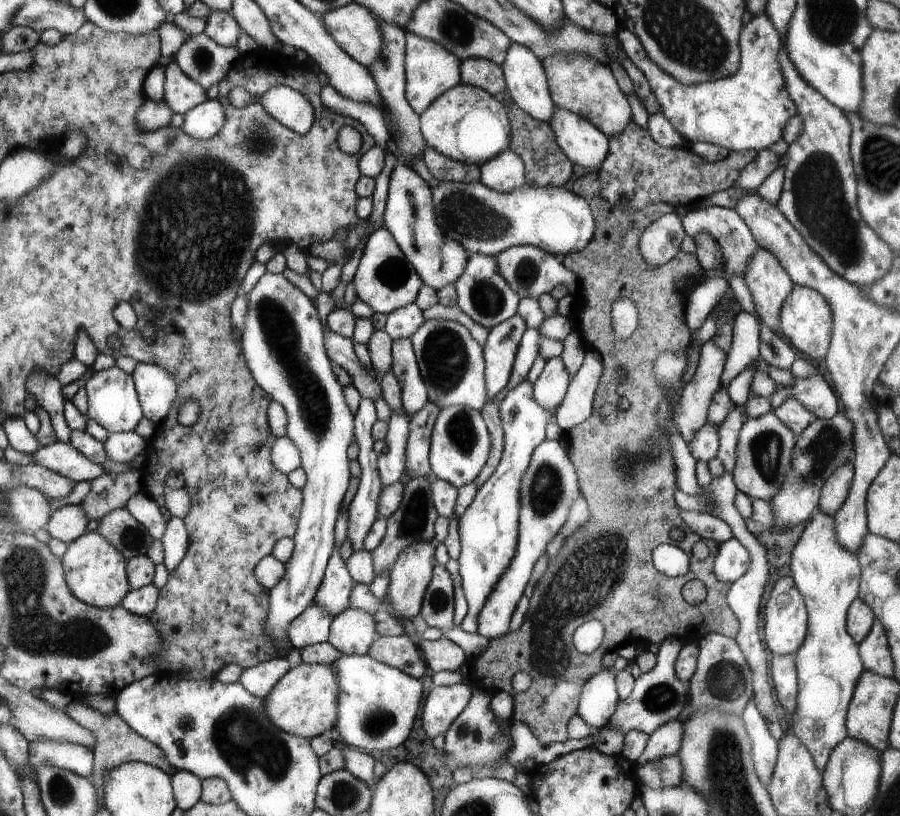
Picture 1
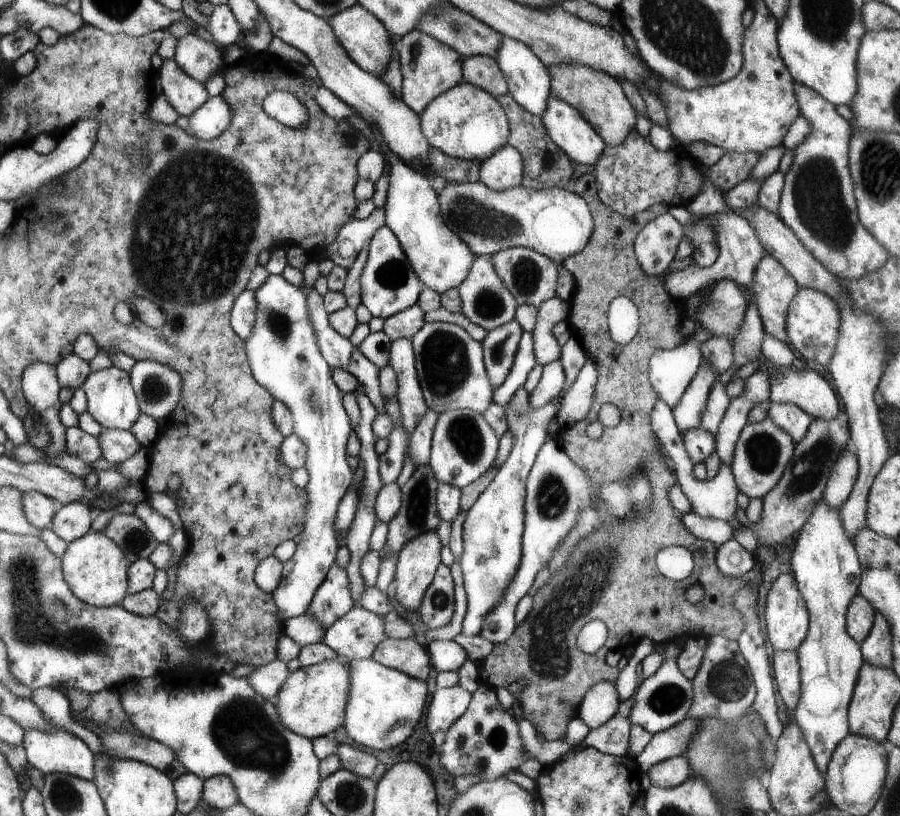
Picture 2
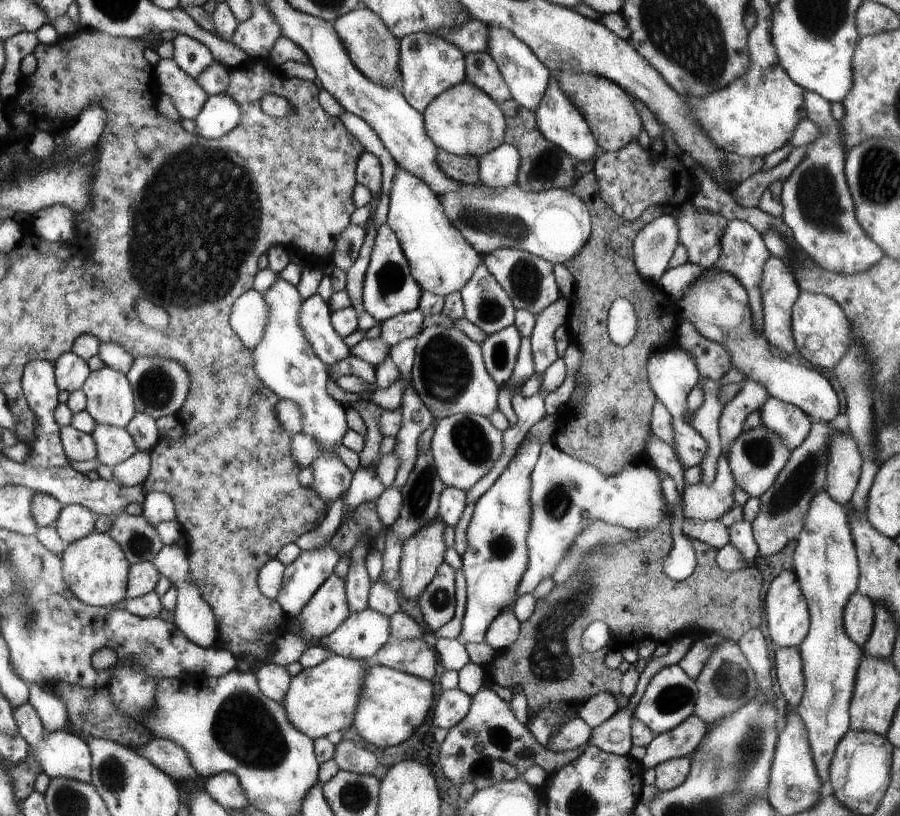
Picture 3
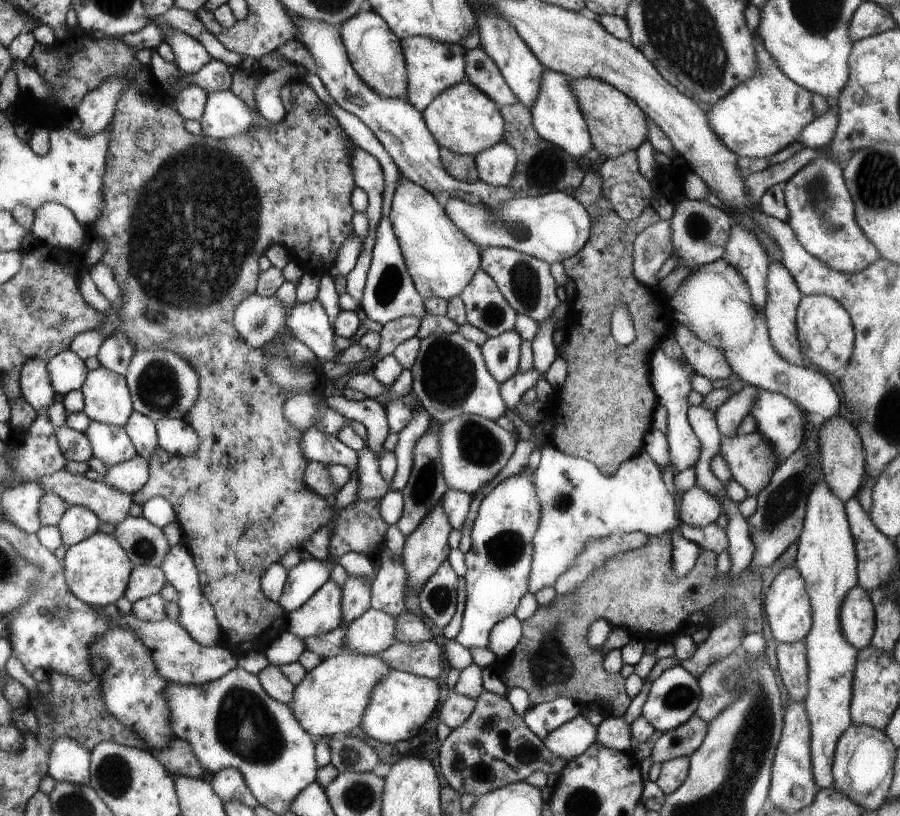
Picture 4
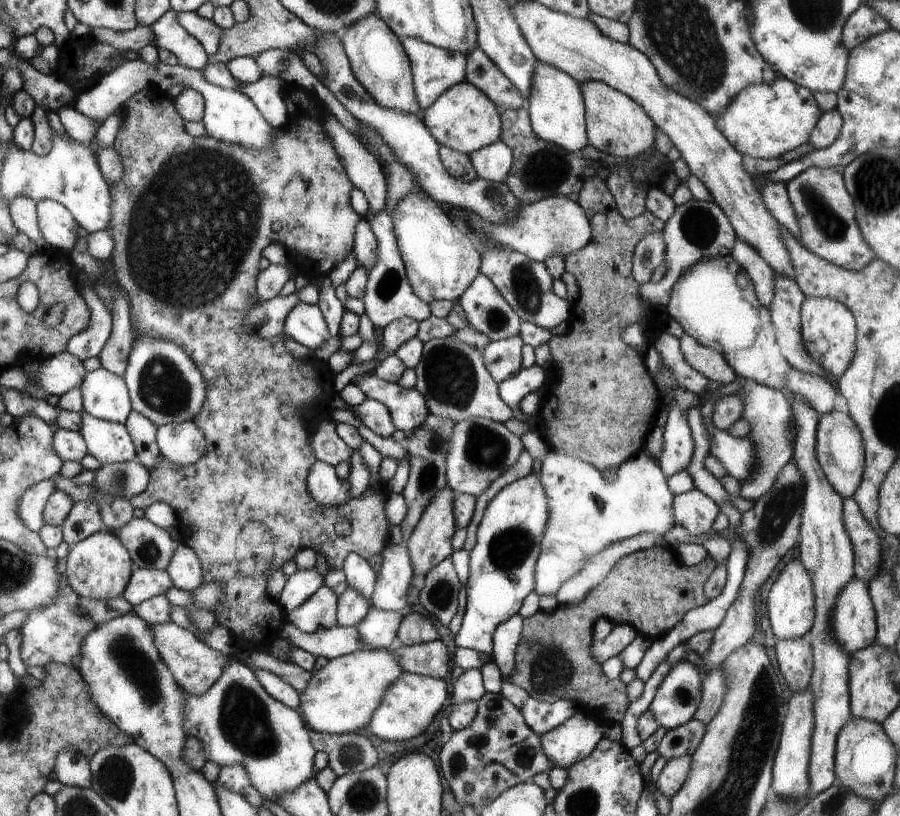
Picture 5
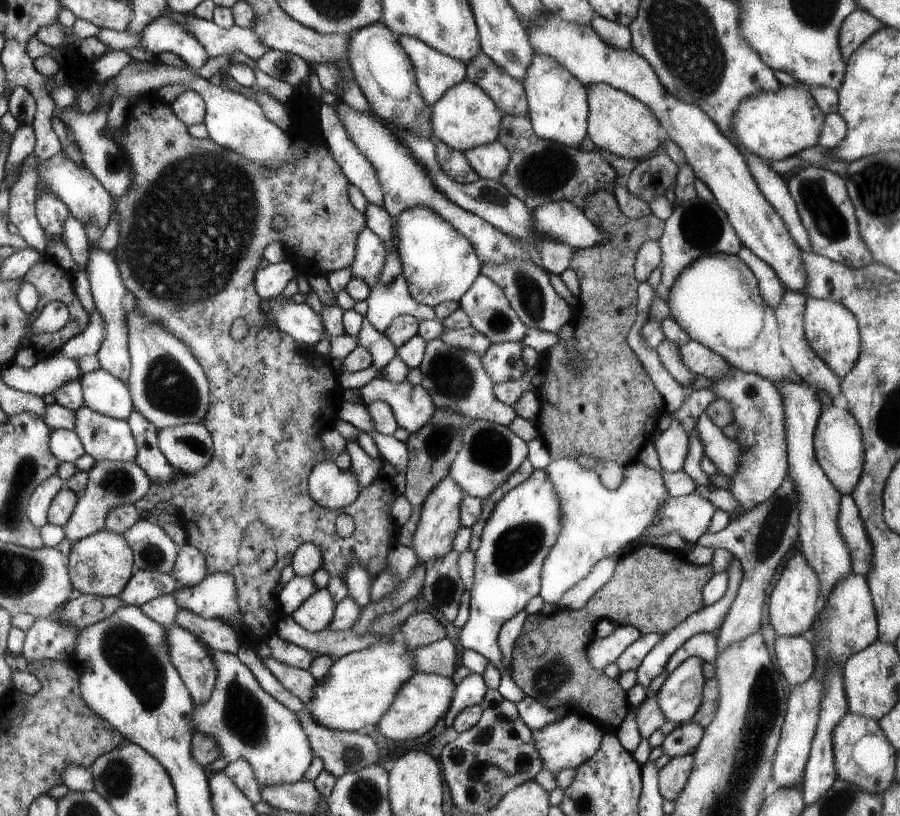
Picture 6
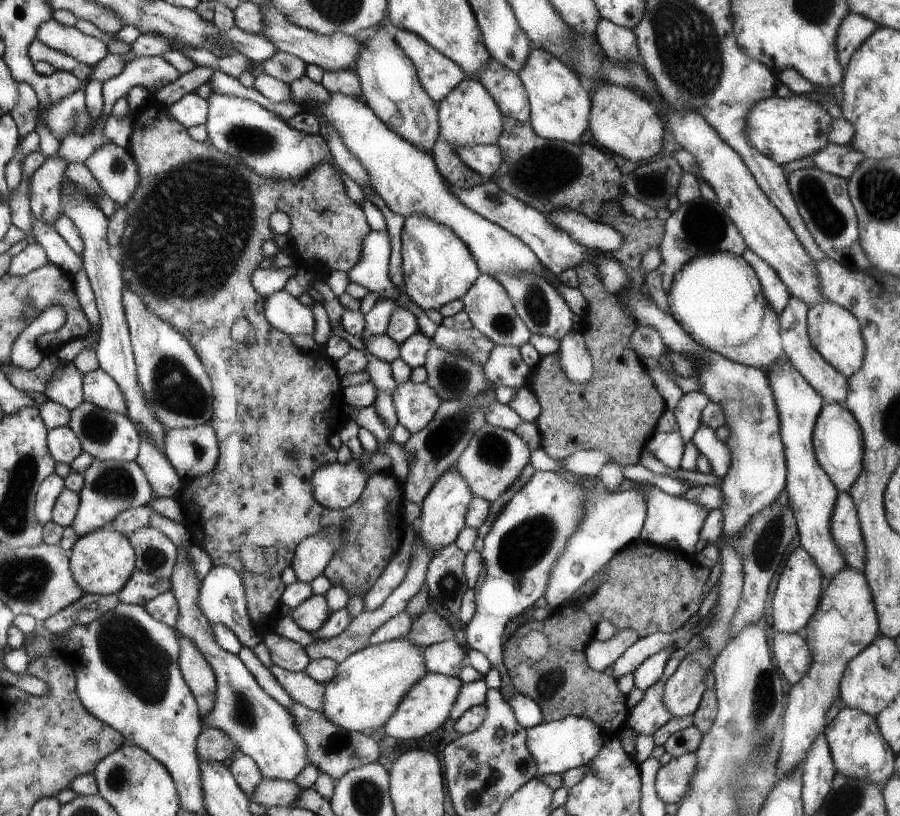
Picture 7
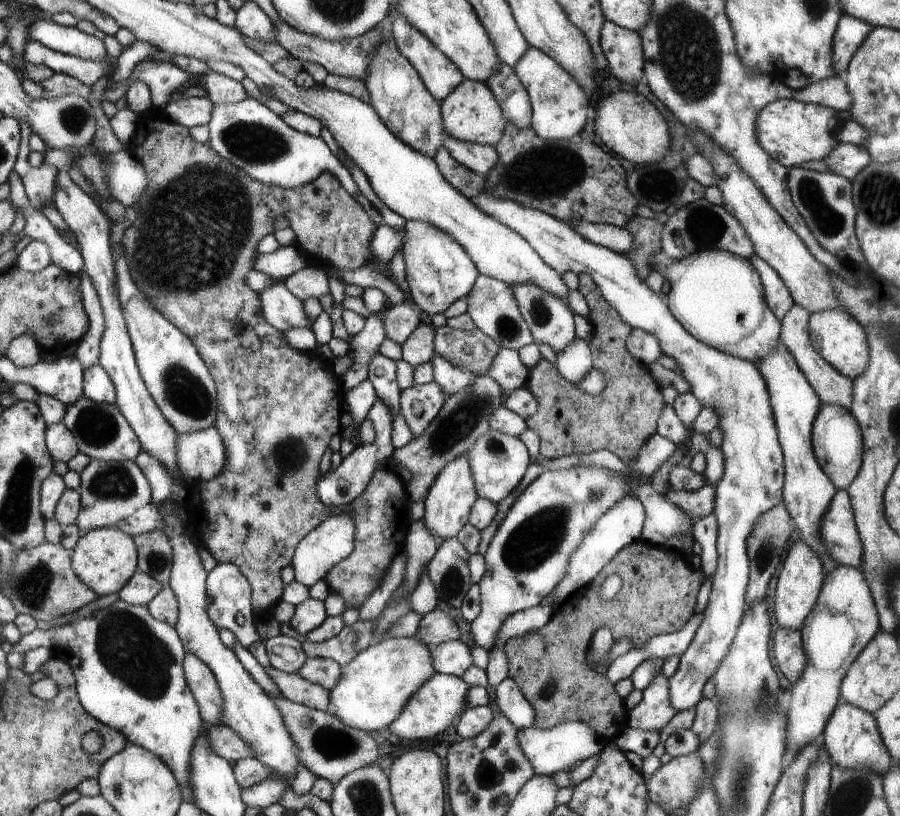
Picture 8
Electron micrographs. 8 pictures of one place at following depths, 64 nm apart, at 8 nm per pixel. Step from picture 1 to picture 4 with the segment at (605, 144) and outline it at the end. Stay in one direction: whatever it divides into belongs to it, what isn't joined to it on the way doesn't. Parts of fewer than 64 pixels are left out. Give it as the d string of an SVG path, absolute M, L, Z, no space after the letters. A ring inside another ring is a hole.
M543 70L541 88L539 88L537 98L535 98L533 106L529 108L529 112L533 118L533 128L537 130L537 134L543 140L563 148L567 154L571 154L575 160L579 160L579 158L585 158L585 154L593 148L593 144L591 144L591 134L587 128L587 122L583 118L583 112L579 110L577 98L567 80L569 80L567 76L555 72L555 70Z

